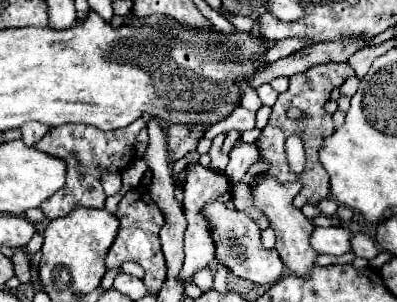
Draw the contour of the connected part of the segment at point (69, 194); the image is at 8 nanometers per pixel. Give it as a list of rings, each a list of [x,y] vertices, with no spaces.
[[[143,118],[135,120],[123,130],[99,130],[95,126],[79,126],[79,124],[67,124],[61,128],[51,128],[41,142],[35,144],[37,150],[57,156],[65,160],[67,164],[67,182],[59,194],[53,194],[39,206],[43,214],[53,220],[69,214],[75,206],[91,206],[91,208],[103,208],[105,204],[105,192],[101,186],[101,174],[103,172],[123,172],[127,166],[131,166],[131,160],[135,158],[135,138],[137,134],[147,126]]]

